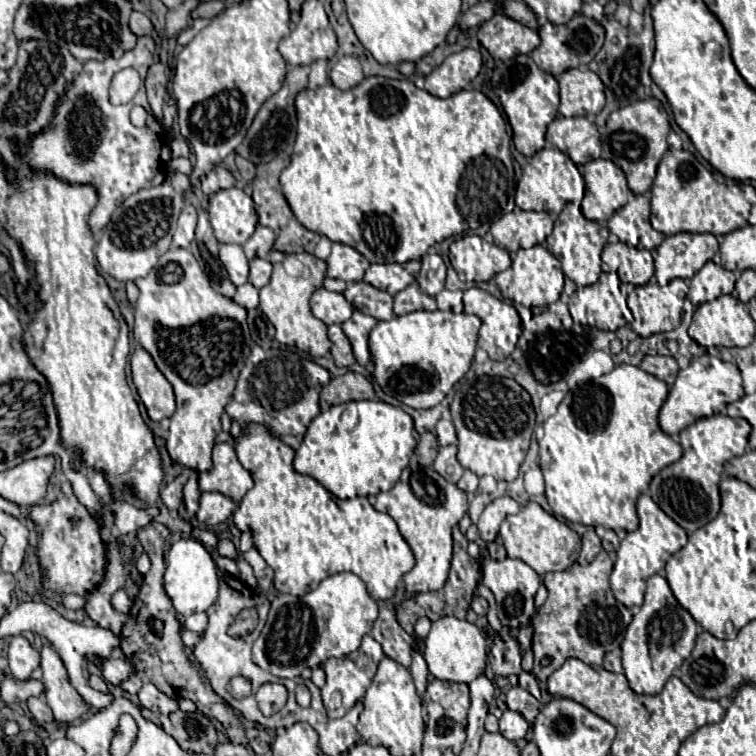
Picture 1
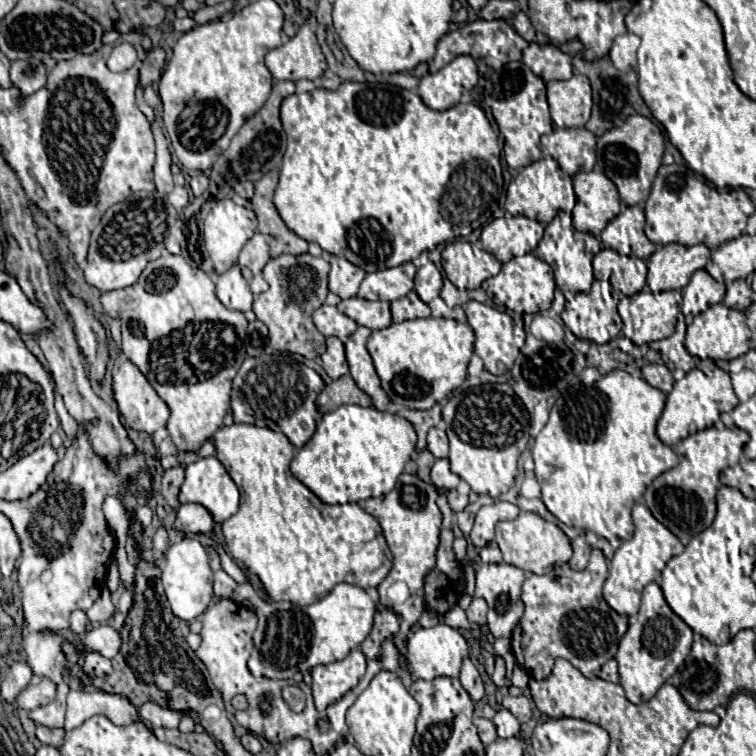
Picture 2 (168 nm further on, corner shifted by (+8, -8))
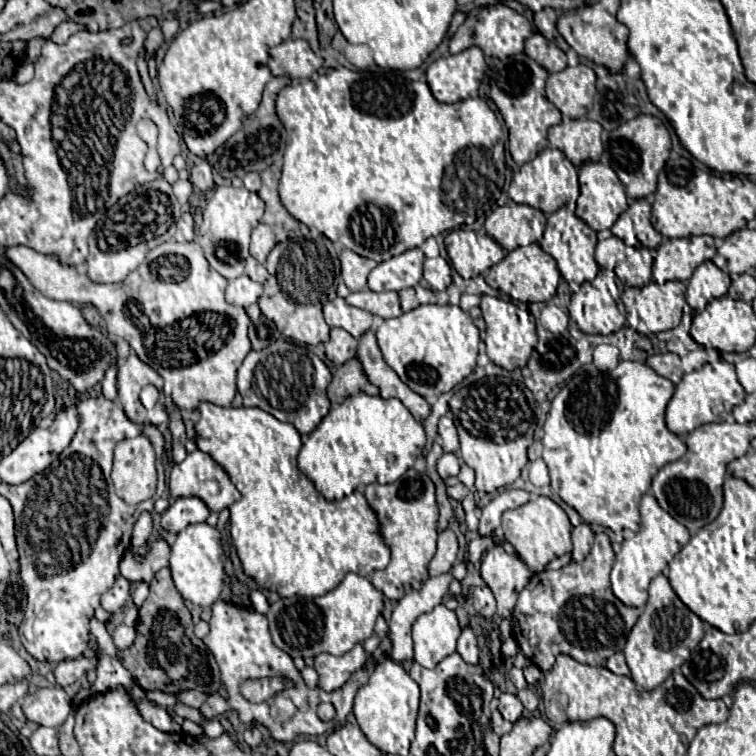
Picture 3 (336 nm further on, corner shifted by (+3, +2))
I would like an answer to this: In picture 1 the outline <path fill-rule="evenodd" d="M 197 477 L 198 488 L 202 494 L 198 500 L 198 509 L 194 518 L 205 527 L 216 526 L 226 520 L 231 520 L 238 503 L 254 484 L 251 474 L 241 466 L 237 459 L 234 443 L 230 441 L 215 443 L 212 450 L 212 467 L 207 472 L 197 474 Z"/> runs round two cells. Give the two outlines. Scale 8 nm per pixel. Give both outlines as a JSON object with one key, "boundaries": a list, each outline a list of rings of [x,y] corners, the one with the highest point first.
{"boundaries":[[[[215,443],[212,450],[212,467],[197,474],[201,492],[217,492],[227,496],[238,505],[254,482],[251,474],[237,459],[234,443]]],[[[202,492],[194,518],[205,527],[216,526],[226,520],[231,520],[236,507],[235,502],[223,494]]]]}

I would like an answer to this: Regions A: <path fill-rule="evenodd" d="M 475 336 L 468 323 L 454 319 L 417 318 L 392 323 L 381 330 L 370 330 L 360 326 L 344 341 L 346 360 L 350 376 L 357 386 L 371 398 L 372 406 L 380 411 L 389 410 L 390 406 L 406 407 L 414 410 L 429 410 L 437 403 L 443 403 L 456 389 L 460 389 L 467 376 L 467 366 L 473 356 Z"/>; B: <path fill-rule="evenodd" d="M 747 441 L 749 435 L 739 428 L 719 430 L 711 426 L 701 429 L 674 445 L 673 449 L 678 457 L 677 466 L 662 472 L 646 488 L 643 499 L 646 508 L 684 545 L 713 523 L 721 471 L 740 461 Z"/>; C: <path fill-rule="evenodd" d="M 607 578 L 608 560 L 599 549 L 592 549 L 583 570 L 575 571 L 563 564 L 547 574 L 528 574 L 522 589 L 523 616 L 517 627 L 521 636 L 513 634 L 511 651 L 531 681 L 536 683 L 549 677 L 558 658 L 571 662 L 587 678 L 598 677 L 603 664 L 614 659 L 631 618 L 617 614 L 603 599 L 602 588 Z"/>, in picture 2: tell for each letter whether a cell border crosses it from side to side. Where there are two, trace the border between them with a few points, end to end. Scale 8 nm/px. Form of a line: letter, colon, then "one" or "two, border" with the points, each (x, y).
A: two, border (372, 331), (365, 343), (366, 350), (376, 371), (379, 385), (388, 397), (391, 405)
B: one
C: one

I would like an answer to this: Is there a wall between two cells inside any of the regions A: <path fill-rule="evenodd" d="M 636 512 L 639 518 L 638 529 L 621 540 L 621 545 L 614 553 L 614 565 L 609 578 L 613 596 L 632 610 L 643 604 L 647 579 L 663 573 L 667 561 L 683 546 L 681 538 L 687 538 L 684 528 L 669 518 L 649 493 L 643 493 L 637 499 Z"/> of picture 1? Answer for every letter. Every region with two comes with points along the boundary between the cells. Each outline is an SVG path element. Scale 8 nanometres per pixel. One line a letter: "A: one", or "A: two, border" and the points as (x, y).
A: one

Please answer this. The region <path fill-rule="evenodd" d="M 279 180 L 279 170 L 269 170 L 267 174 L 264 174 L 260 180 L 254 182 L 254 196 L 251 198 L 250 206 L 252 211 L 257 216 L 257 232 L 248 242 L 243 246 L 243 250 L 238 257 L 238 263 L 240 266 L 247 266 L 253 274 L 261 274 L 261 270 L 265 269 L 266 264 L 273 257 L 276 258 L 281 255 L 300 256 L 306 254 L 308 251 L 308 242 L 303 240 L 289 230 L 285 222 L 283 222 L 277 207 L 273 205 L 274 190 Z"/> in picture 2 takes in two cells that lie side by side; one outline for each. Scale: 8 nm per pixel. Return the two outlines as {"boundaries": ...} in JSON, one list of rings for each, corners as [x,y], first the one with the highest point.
{"boundaries":[[[[269,170],[260,180],[254,182],[254,196],[250,206],[257,216],[257,231],[265,235],[270,255],[300,256],[308,251],[308,242],[289,230],[283,222],[277,207],[273,205],[274,190],[279,180],[279,170]]],[[[257,231],[246,243],[239,254],[238,263],[247,266],[253,274],[261,274],[272,258],[266,237]]]]}

